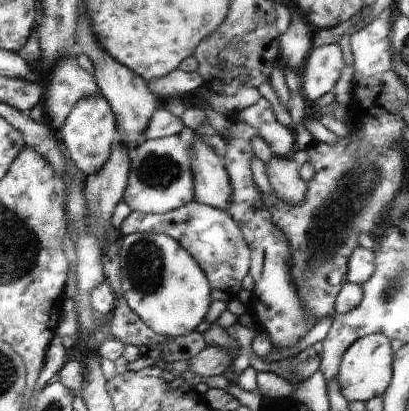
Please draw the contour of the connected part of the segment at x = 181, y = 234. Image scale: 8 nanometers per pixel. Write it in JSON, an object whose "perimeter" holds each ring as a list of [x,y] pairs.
{"perimeter":[[[196,199],[165,214],[132,211],[119,228],[122,236],[135,232],[171,236],[193,256],[207,276],[211,299],[225,301],[225,303],[239,295],[242,290],[241,281],[247,273],[250,273],[249,257],[253,257],[253,252],[247,247],[248,243],[245,243],[246,239],[243,239],[241,230],[238,222],[228,211],[211,207]]]}

